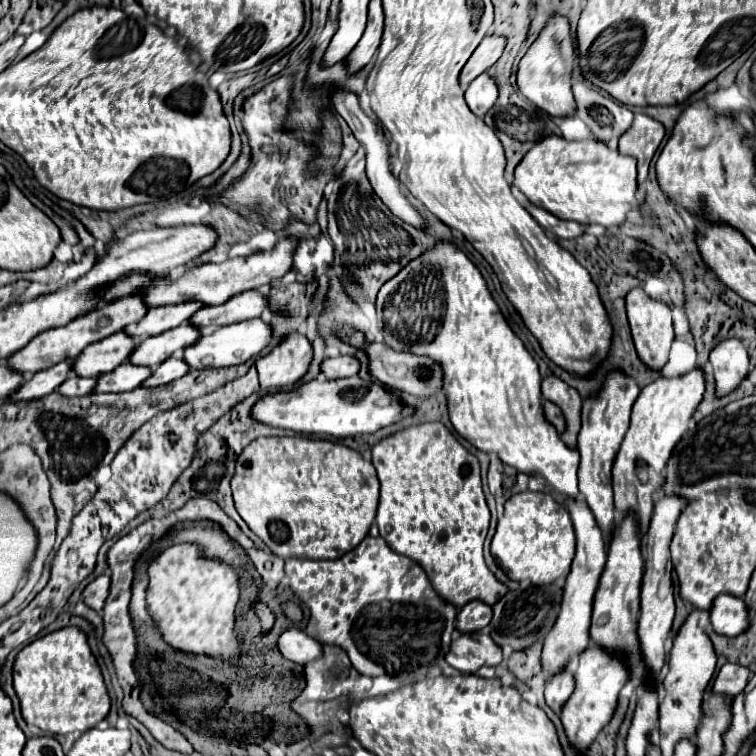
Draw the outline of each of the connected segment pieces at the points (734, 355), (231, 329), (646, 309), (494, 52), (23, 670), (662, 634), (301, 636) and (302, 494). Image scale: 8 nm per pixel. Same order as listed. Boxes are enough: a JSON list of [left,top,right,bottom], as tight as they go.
[[709,340,749,398],[183,318,271,368],[627,288,675,368],[461,36,505,88],[13,626,111,736],[639,496,689,676],[277,628,323,666],[231,436,379,560]]

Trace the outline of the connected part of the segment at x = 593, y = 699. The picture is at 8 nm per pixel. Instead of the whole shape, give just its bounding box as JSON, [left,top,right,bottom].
[561,644,627,752]

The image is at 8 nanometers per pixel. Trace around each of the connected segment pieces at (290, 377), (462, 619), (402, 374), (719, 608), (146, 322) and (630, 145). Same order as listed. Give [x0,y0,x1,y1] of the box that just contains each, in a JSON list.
[[257,332,311,388],[457,600,491,632],[337,326,443,398],[709,596,751,638],[123,302,203,338],[619,114,665,186]]

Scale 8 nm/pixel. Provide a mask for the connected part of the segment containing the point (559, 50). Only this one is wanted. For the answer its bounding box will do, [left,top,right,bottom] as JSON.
[517,14,575,116]

